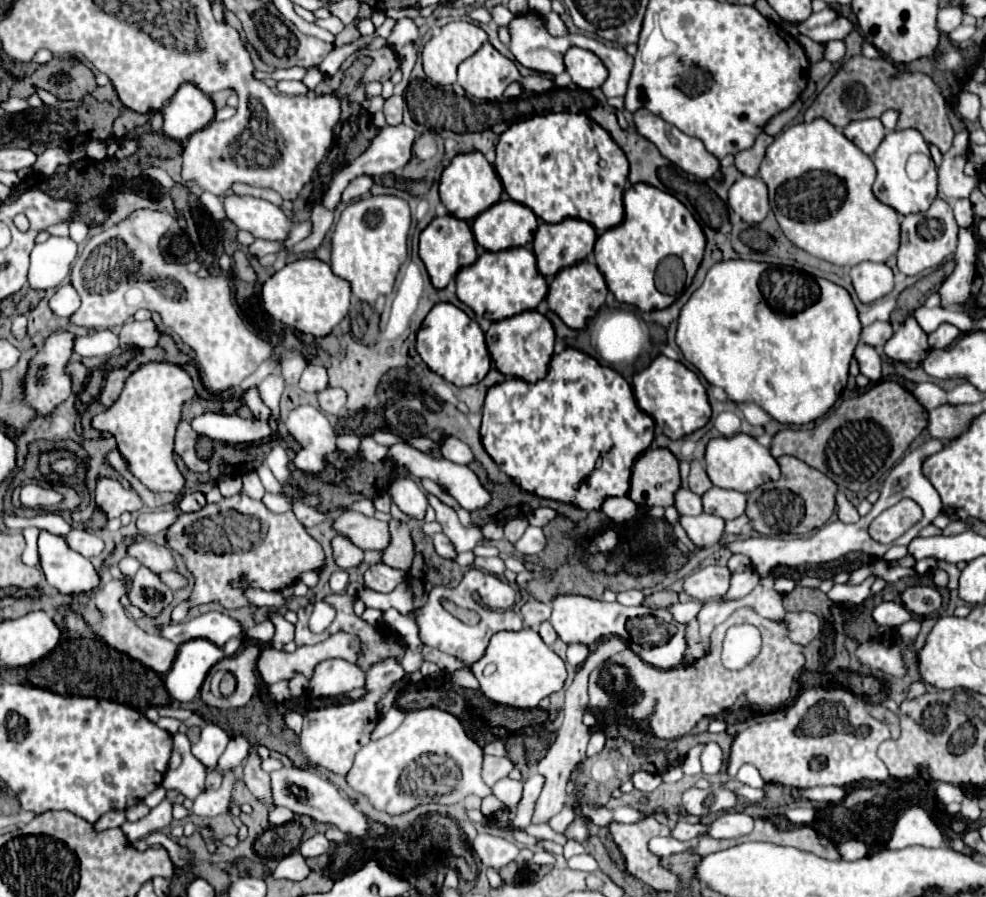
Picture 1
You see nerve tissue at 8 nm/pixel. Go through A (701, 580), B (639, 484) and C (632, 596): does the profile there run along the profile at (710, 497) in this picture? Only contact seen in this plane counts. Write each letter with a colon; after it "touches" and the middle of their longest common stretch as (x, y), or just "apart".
A: apart
B: apart
C: apart

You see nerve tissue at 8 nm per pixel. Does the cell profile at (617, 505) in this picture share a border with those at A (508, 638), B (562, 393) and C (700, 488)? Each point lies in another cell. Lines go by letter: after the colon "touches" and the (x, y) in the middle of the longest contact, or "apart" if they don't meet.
A: apart
B: touches (611, 497)
C: apart

